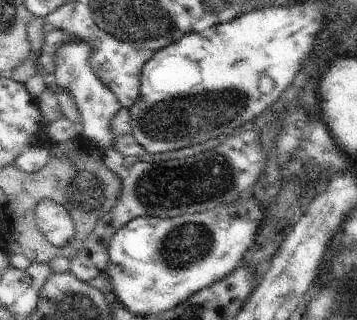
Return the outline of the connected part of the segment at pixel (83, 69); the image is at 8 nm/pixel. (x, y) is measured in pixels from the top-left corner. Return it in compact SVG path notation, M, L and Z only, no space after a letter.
M83 39L69 41L63 47L59 47L55 53L55 73L52 74L55 83L51 85L51 88L56 91L69 91L69 95L75 99L82 117L83 137L105 150L113 148L113 143L115 143L115 136L111 133L111 121L119 113L122 105L115 93L89 67L91 51L93 49Z

